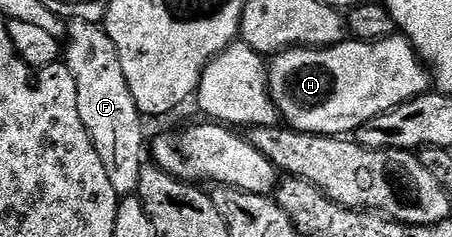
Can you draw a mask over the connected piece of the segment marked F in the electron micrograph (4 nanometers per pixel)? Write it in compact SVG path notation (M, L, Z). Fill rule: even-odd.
M70 20L67 25L67 40L63 45L63 64L71 71L71 75L75 75L75 87L79 95L79 119L83 119L83 127L87 127L91 143L95 143L95 151L99 151L99 159L103 159L103 167L111 178L111 187L115 187L118 198L136 194L139 171L147 163L147 137L145 141L145 129L141 126L143 114L137 109L131 87L127 87L127 78L123 76L123 63L119 63L119 51L115 43L98 22Z

